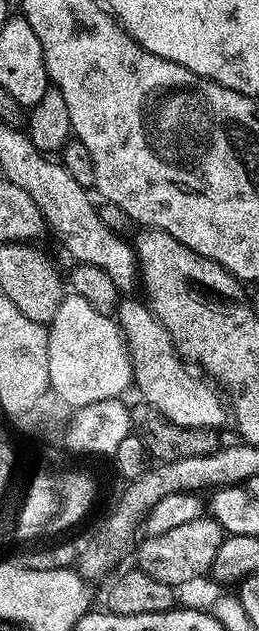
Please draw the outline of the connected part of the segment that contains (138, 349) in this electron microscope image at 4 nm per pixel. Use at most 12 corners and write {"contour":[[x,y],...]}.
{"contour":[[147,304],[115,320],[143,404],[182,427],[221,428],[211,380],[192,373]]}

